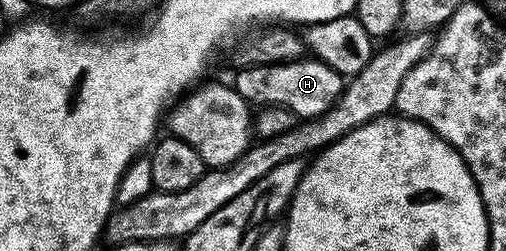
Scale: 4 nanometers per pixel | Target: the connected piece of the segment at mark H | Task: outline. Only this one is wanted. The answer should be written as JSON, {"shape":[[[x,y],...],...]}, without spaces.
{"shape":[[[302,58],[286,64],[242,68],[236,75],[236,90],[250,106],[266,108],[279,106],[291,110],[301,120],[310,120],[313,116],[323,114],[323,110],[327,110],[337,101],[346,85],[346,81],[338,72],[331,70],[331,66],[316,58]]]}

